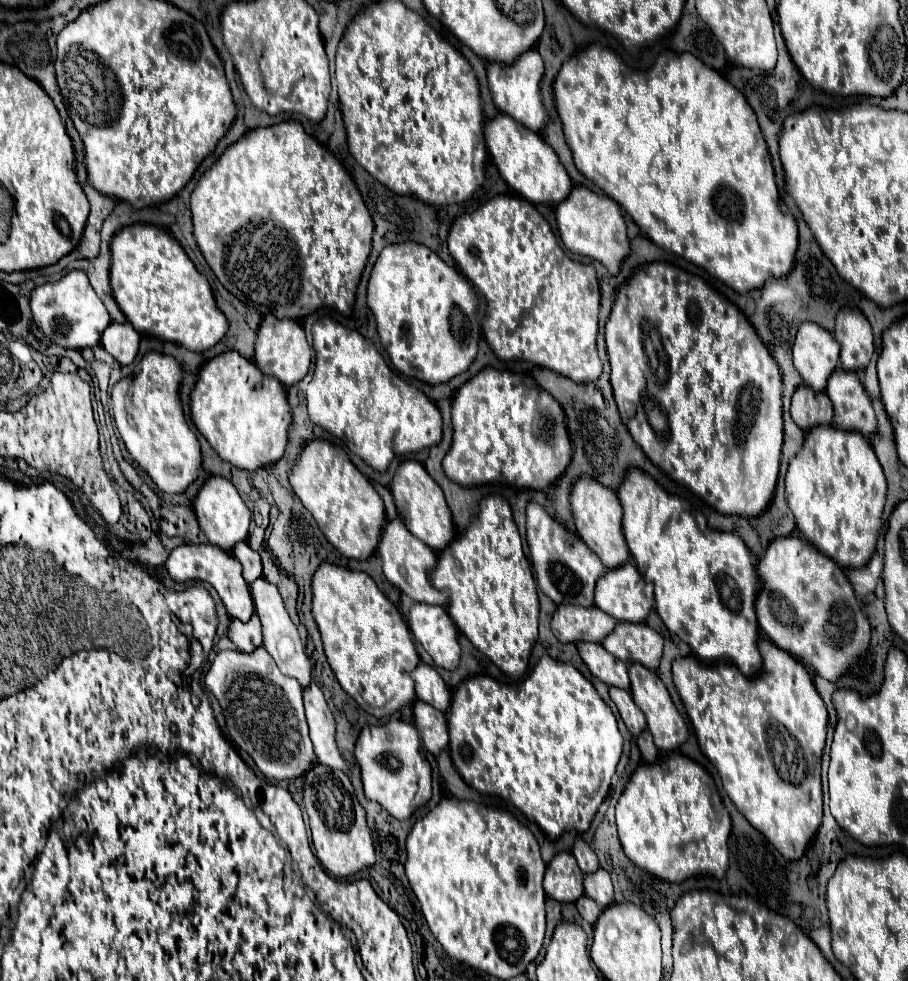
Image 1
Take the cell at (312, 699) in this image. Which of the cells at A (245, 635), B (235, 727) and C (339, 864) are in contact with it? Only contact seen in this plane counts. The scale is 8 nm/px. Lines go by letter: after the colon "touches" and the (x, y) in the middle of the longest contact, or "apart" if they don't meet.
A: apart
B: touches (307, 726)
C: touches (332, 768)

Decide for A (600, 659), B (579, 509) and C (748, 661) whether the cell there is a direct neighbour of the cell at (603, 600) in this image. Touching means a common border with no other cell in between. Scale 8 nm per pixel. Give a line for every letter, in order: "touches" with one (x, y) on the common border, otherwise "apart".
A: apart
B: touches (620, 566)
C: touches (640, 574)

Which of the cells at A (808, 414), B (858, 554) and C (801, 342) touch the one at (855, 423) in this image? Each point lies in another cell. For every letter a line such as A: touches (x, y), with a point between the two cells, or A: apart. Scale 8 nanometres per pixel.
A: touches (832, 405)
B: touches (851, 430)
C: touches (829, 377)

